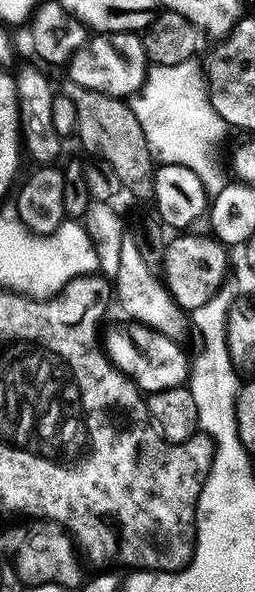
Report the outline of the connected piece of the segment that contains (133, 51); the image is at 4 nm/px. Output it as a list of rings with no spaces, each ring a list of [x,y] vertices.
[[[112,32],[107,34],[95,34],[82,44],[75,53],[72,54],[65,71],[68,72],[70,83],[77,86],[85,86],[89,90],[104,92],[107,96],[118,96],[120,98],[130,98],[139,91],[143,85],[143,79],[147,76],[148,70],[147,55],[143,49],[143,41],[133,32]]]

